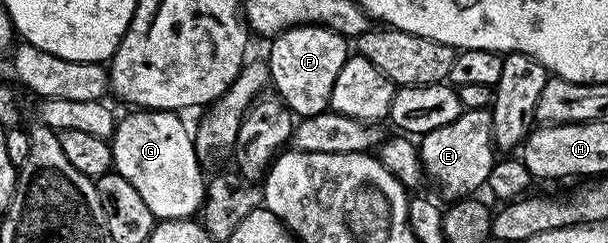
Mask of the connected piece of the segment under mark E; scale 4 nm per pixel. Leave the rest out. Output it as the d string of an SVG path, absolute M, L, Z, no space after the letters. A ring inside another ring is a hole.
M491 108L464 109L454 123L446 123L446 127L438 127L419 138L418 152L423 176L427 180L429 177L440 188L445 202L471 197L480 191L476 189L483 190L487 186L494 160L491 121Z

